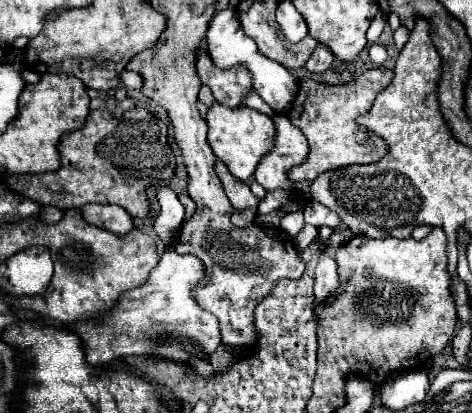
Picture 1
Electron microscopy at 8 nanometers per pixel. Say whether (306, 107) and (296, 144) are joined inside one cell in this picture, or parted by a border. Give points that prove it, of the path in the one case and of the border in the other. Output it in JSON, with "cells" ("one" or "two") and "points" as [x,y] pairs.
{"cells":"two","points":[[288,115],[290,122],[297,126],[307,138],[310,147],[308,157],[304,160],[304,163],[293,167],[289,171],[290,180],[295,182]]}

